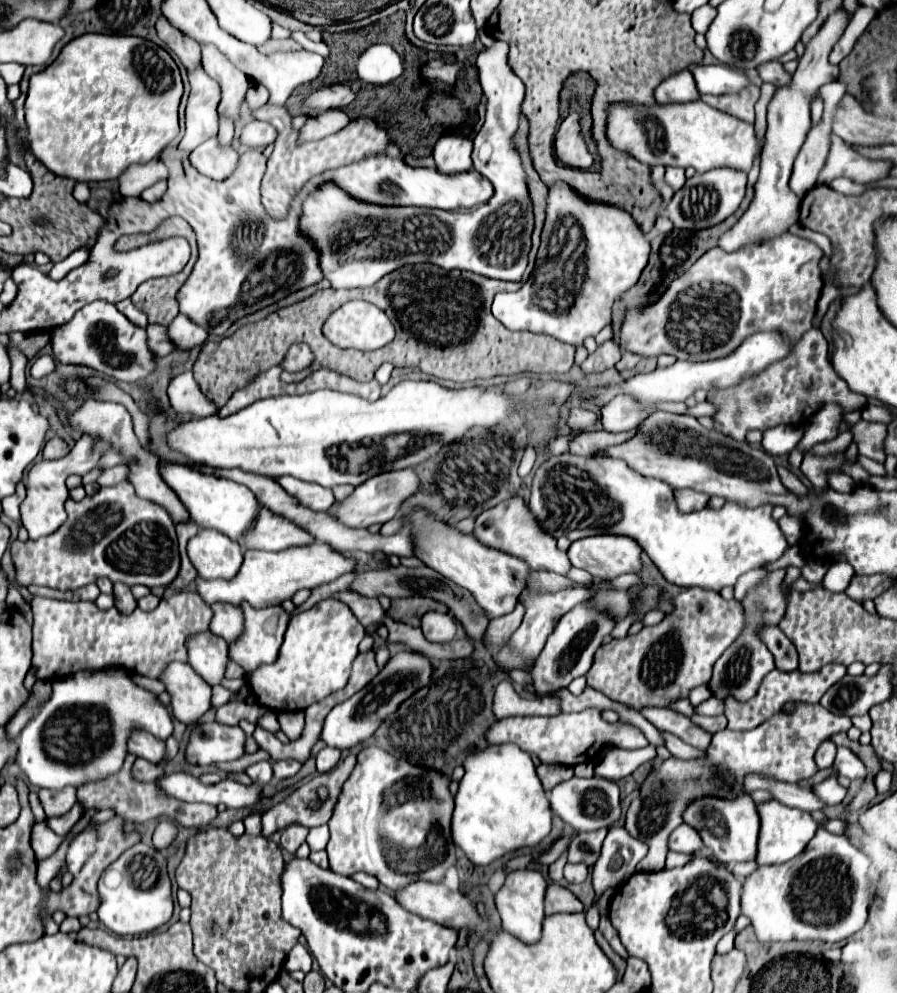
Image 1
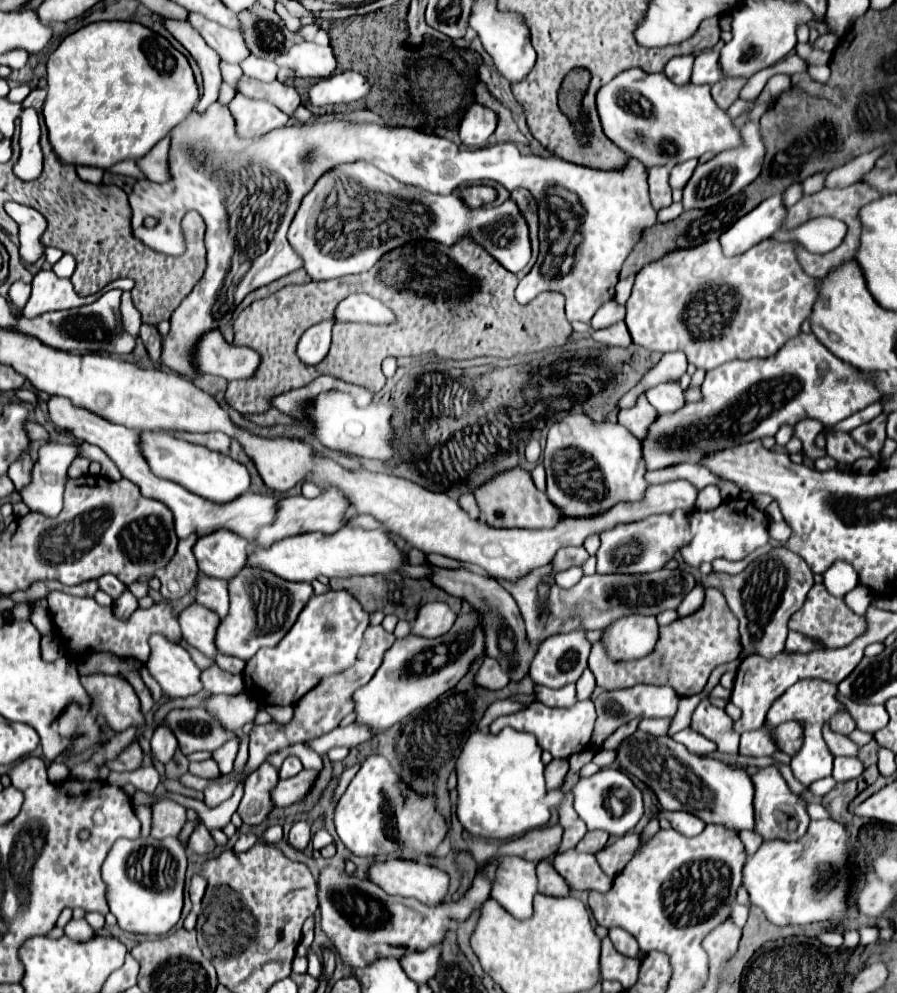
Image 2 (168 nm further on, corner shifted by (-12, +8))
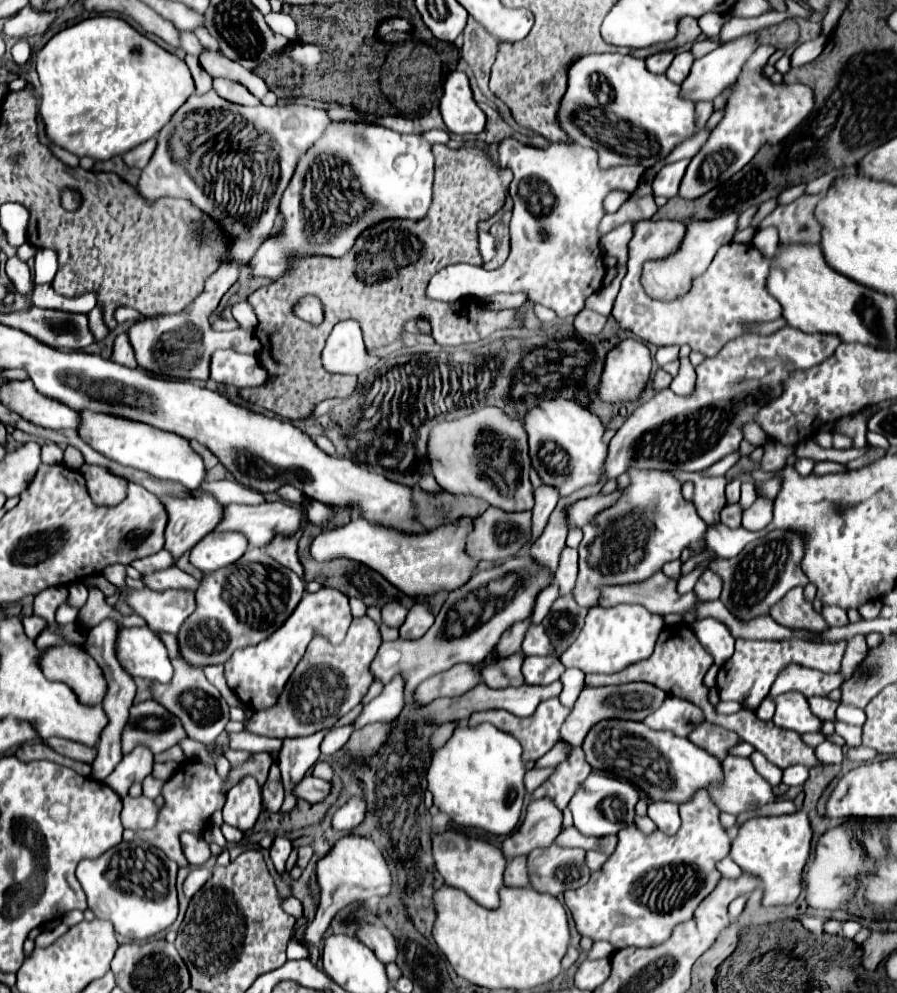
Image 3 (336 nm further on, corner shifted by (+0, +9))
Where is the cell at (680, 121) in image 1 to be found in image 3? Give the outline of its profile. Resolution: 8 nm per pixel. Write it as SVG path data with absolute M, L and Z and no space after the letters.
M619 53L587 55L575 61L569 69L569 85L561 101L559 121L575 143L583 147L591 147L599 153L601 167L607 169L613 165L643 165L645 169L649 169L659 161L663 161L679 143L691 139L697 133L693 103L681 97L679 89L681 87L669 81L665 75L649 73L645 69L643 59L635 59L631 55L619 55Z

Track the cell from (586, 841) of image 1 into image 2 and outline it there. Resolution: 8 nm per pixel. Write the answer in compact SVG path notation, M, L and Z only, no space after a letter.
M601 830L587 832L587 834L579 840L577 850L579 850L579 852L589 852L589 854L595 854L595 852L599 852L601 848L605 848L607 838L609 838L609 834L607 834L607 832L601 832Z

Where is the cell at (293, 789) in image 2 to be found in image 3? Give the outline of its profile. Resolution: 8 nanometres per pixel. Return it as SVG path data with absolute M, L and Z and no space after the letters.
M307 775L303 777L295 787L293 787L293 795L297 799L305 799L309 803L319 803L327 797L331 785L329 781L323 781L323 779L317 779L313 775Z

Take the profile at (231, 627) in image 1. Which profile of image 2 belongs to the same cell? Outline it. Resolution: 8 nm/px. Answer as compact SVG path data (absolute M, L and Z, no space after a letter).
M203 576L197 580L197 594L195 602L215 610L219 616L227 614L229 610L229 594L227 594L227 580Z

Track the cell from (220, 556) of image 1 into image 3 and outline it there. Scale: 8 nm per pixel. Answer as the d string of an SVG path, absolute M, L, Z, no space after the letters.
M207 533L191 551L189 561L203 573L211 573L235 563L247 549L247 539L241 533Z

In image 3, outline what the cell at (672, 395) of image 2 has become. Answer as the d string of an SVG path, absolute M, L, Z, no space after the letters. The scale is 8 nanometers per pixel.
M659 369L659 371L653 375L653 379L651 379L651 385L653 385L653 389L655 389L657 393L663 391L663 389L667 389L669 383L671 383L671 375L665 373L663 369Z

